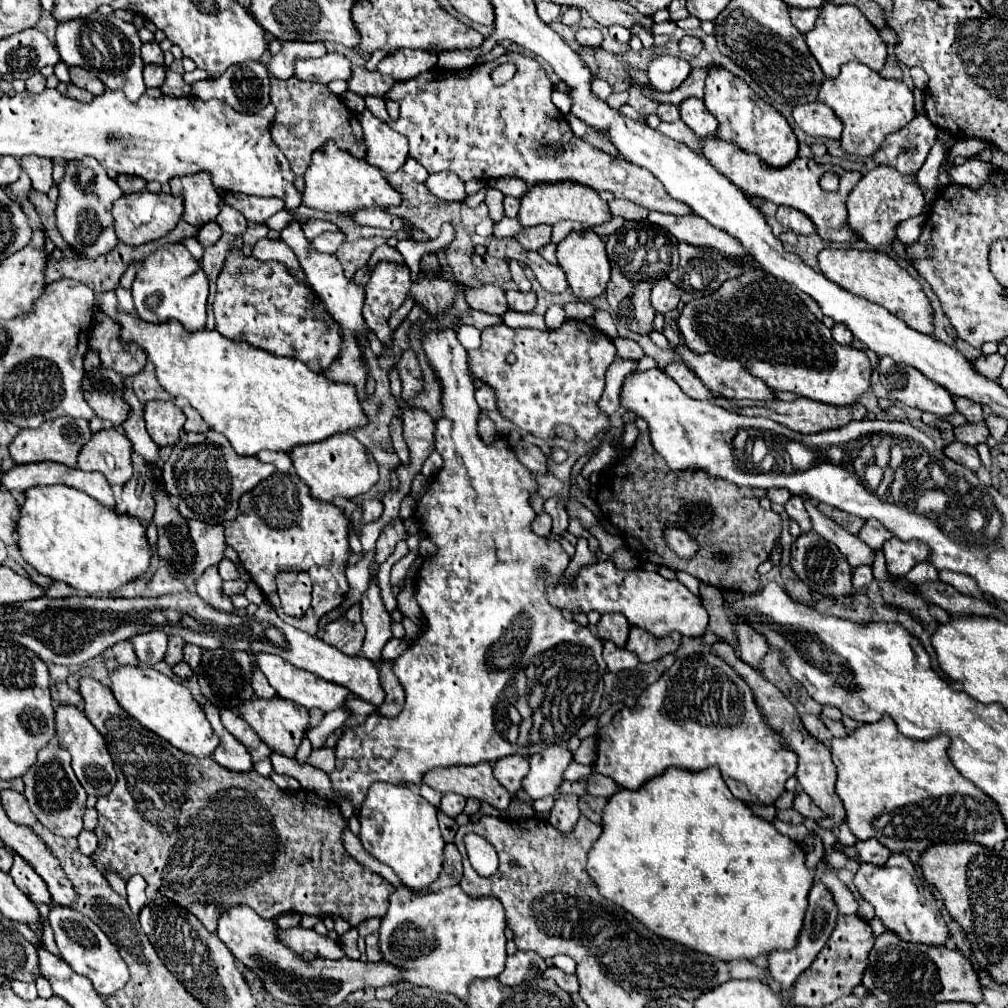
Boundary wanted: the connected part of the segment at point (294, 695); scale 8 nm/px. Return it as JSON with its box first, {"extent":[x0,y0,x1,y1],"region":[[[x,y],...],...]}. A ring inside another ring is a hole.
{"extent":[256,654,350,712],"region":[[[256,654],[256,662],[258,668],[266,674],[268,682],[272,684],[272,688],[278,692],[280,698],[296,702],[300,706],[306,708],[320,708],[324,712],[336,710],[344,704],[344,700],[350,696],[350,692],[346,688],[340,688],[340,684],[332,684],[328,680],[320,680],[320,676],[312,676],[312,672],[304,672],[292,664],[288,664],[284,658],[276,656],[276,654]]]}

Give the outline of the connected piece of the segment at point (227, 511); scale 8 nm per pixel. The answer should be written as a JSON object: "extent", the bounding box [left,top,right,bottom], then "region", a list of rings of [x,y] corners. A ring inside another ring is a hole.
{"extent":[162,430,272,524],"region":[[[212,430],[204,434],[184,434],[174,444],[162,468],[164,486],[174,498],[180,514],[206,524],[232,520],[238,510],[238,498],[252,490],[260,480],[268,478],[272,472],[272,464],[264,464],[252,456],[236,456],[228,440]]]}

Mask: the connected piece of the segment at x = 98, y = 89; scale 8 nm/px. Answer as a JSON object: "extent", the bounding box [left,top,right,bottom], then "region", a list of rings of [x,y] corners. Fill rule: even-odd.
{"extent":[70,68,106,96],"region":[[[70,68],[70,76],[78,88],[84,88],[84,90],[92,92],[94,96],[100,96],[106,90],[104,84],[92,72],[88,72],[84,68]]]}

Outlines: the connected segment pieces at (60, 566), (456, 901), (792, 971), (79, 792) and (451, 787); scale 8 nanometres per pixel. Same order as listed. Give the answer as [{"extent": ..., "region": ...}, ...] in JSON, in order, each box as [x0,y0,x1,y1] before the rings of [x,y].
[{"extent":[16,486,150,596],"region":[[[36,486],[28,488],[24,496],[26,500],[20,506],[20,518],[16,524],[18,548],[22,558],[40,574],[54,580],[62,580],[84,594],[106,596],[128,580],[146,572],[150,564],[146,530],[136,518],[130,518],[128,514],[118,514],[116,510],[102,506],[88,494],[68,486]]]},{"extent":[380,886,506,1000],"region":[[[450,886],[428,896],[414,896],[408,888],[396,888],[380,926],[382,958],[408,966],[406,976],[414,986],[452,992],[466,1000],[468,986],[478,978],[496,978],[506,960],[506,916],[494,896],[472,898],[460,886]]]},{"extent":[768,882,838,992],"region":[[[818,882],[812,886],[810,894],[808,894],[808,910],[806,910],[806,916],[804,916],[804,926],[798,934],[798,942],[792,950],[776,950],[776,952],[770,952],[768,954],[768,974],[770,978],[786,992],[794,980],[800,976],[800,972],[804,972],[804,968],[808,968],[808,964],[812,964],[812,960],[818,956],[818,952],[824,948],[828,936],[832,934],[832,928],[834,928],[834,922],[836,922],[836,916],[838,916],[838,908],[832,900],[832,894],[828,892],[828,888]]]},{"extent":[24,746,86,838],"region":[[[44,746],[38,752],[38,760],[28,772],[24,774],[24,796],[36,814],[36,818],[54,834],[70,838],[78,836],[82,832],[82,816],[86,810],[86,792],[80,786],[72,766],[70,766],[70,754],[62,746]]]},{"extent":[422,762,512,810],"region":[[[488,762],[474,766],[432,768],[422,774],[422,782],[442,794],[454,792],[464,798],[478,798],[498,810],[506,810],[512,802],[512,796],[504,792],[504,788],[494,778],[492,766]]]}]

